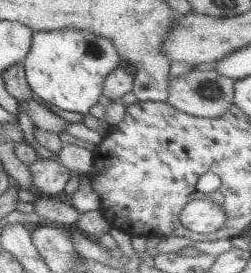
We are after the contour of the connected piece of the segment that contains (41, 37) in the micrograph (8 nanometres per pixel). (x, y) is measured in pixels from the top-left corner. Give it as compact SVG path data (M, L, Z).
M83 28L34 31L32 35L31 51L21 63L32 91L59 109L88 113L97 104L107 75L123 65L123 59L113 43Z

